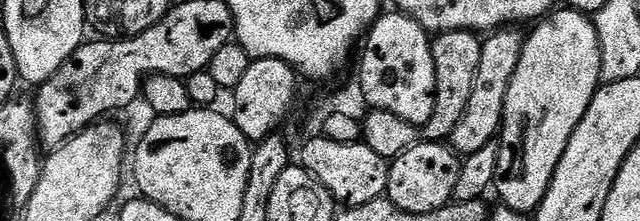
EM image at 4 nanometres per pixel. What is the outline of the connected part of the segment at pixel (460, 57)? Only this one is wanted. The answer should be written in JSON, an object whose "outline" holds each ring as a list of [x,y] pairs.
{"outline":[[[443,32],[433,40],[437,97],[435,114],[424,124],[424,139],[429,142],[444,141],[465,117],[467,102],[471,102],[471,85],[475,82],[475,70],[479,70],[479,54],[482,37],[476,32]]]}

